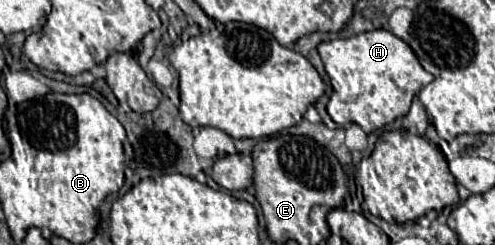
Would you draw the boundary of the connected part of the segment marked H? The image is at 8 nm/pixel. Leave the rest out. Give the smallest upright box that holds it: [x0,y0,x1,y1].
[317,28,433,134]

